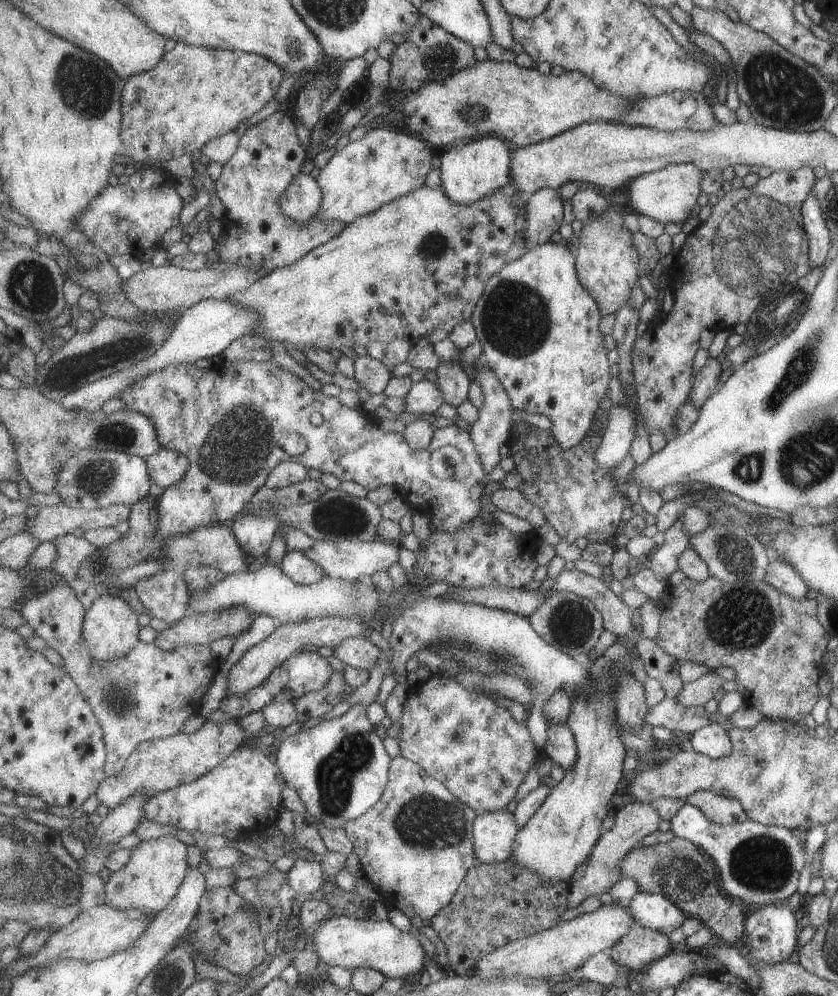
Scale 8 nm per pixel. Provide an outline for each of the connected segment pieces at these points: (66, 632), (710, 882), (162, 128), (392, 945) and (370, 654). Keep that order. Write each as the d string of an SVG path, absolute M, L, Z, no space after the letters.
M58 581L46 593L35 595L34 598L25 601L22 605L26 622L34 629L37 636L41 637L48 646L54 649L64 660L65 668L75 679L83 696L89 701L97 718L104 728L104 739L108 746L108 761L105 765L107 777L119 776L125 770L129 757L137 750L137 747L151 739L173 737L182 730L183 725L195 713L199 713L203 696L207 694L211 682L215 680L220 661L213 656L211 646L205 643L194 645L185 643L175 650L161 650L155 643L139 641L137 646L128 655L113 662L97 662L86 645L83 636L85 606L77 598L75 590Z
M673 837L664 843L632 848L627 856L621 860L619 868L621 878L632 878L636 882L639 891L663 895L677 907L680 907L686 916L697 917L703 926L709 927L710 932L717 934L727 945L733 946L741 938L744 925L741 908L737 904L733 904L731 900L727 900L725 896L719 894L711 862L705 858L705 852L701 852L700 848L691 844L687 839Z
M176 43L175 48L165 53L153 70L128 78L122 94L124 125L120 153L134 162L143 163L149 158L167 161L195 150L201 152L209 141L237 130L241 122L265 108L267 102L277 96L277 90L287 76L289 74L282 66L257 53Z
M332 915L319 924L311 940L311 948L318 952L321 960L331 967L349 970L372 968L383 972L387 978L405 980L425 968L425 948L413 934L399 930L386 921L359 920L355 916Z
M349 637L344 640L336 649L333 655L345 666L357 667L369 670L380 661L380 654L383 653L374 641L363 637Z

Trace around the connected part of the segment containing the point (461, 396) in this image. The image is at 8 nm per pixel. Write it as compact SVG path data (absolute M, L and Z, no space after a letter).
M441 362L437 370L438 382L443 392L443 402L457 408L469 398L472 379L459 362Z

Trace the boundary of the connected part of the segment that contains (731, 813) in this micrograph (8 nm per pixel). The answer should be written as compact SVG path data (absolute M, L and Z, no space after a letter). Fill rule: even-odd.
M703 790L698 795L689 795L685 800L696 806L710 823L716 825L732 825L748 819L744 807L733 797L723 797Z

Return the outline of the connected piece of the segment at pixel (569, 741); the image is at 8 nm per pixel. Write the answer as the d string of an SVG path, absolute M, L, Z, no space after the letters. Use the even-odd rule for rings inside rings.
M568 723L547 725L548 740L542 751L567 772L579 758L574 732Z

